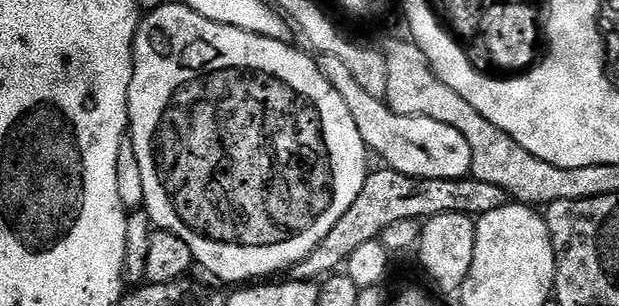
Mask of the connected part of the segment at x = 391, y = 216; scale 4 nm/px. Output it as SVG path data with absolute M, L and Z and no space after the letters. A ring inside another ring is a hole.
M387 167L379 168L373 168L369 172L362 191L358 191L358 199L354 199L354 203L350 203L350 211L346 211L346 215L342 215L342 219L338 219L338 223L334 223L334 227L330 227L330 235L326 235L326 239L322 239L322 243L318 243L318 247L314 247L314 251L310 251L310 255L306 255L306 259L302 259L297 265L292 266L291 280L319 282L337 272L347 262L348 257L354 255L354 251L358 251L358 247L362 247L362 243L377 240L390 223L402 220L420 221L447 213L465 213L468 217L478 219L482 215L488 215L490 211L498 211L498 207L507 205L510 201L505 189L494 187L494 183L482 183L482 179L471 175L459 179L422 179L421 177L402 175Z

